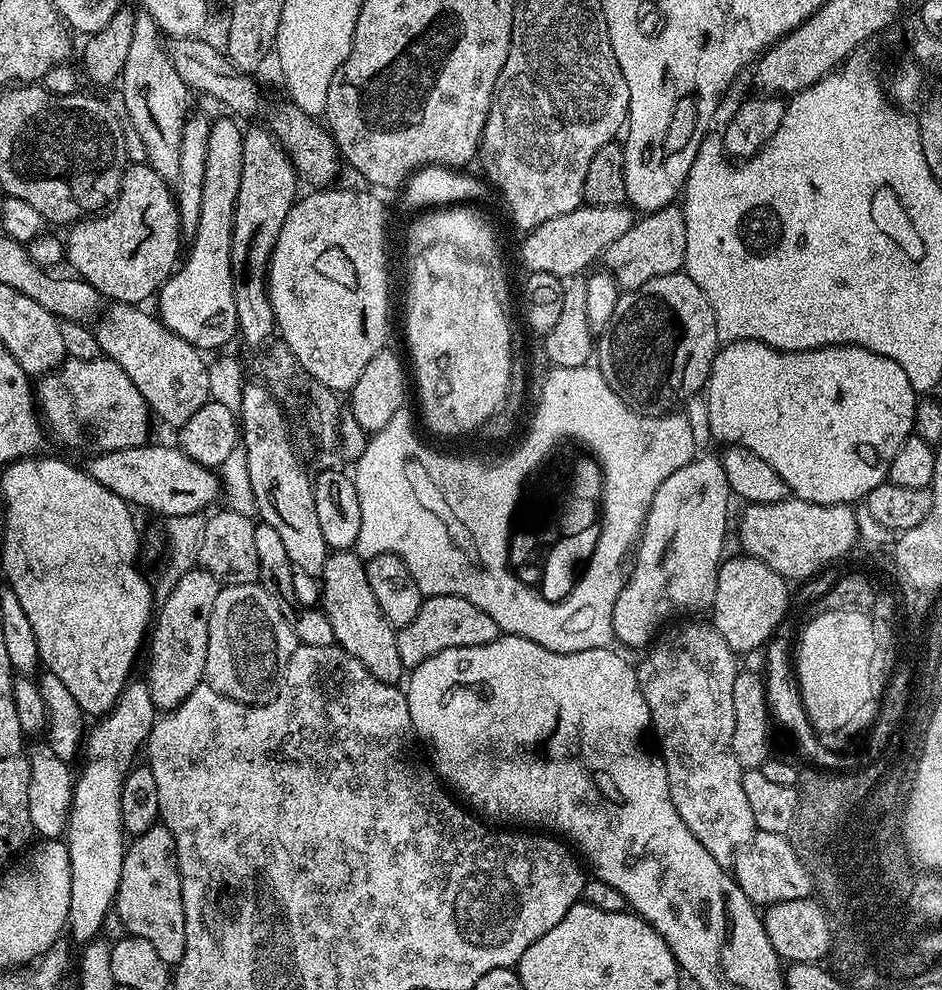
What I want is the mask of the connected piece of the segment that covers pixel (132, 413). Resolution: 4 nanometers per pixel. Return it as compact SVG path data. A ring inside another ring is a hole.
M107 358L98 360L73 360L65 359L59 368L39 377L38 380L38 404L42 409L43 419L61 436L64 440L72 440L81 432L82 435L88 436L88 440L92 444L97 444L100 452L113 452L114 450L122 450L123 448L137 448L140 444L149 443L148 436L148 416L150 420L150 409L148 403L142 398L142 394L138 390L138 386L134 386L134 382L130 382L130 378L126 378L126 370L122 370L122 366L118 366L114 361Z

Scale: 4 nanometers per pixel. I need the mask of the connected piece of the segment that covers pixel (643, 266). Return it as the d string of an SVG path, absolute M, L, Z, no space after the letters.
M683 207L659 208L640 219L632 223L630 230L609 245L602 255L603 267L624 290L642 286L650 282L650 278L681 271L686 258L686 218Z

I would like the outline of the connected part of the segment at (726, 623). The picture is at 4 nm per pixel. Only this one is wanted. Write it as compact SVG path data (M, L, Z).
M739 554L731 560L731 558L725 559L720 565L720 573L716 579L716 597L713 598L710 605L710 617L711 623L718 630L718 634L722 634L722 638L726 638L726 642L732 647L732 651L737 654L743 654L743 652L752 652L755 648L763 649L768 644L769 640L774 636L774 633L781 627L780 619L784 616L784 611L788 608L788 588L783 576L779 576L777 572L769 566L769 564L762 563L761 560L753 560L751 556L747 554Z

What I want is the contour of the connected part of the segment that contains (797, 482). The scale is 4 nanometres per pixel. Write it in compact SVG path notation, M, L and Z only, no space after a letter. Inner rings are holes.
M733 340L716 353L706 399L713 437L728 446L749 448L774 466L795 499L851 505L888 480L894 454L913 435L918 393L898 362L857 344L783 352L760 340Z

